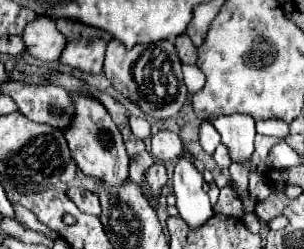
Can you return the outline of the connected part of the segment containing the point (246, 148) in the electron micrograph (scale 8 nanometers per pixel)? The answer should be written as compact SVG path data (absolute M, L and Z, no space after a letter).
M225 115L225 117L209 117L209 123L219 131L221 143L229 149L229 157L233 161L247 161L253 153L255 139L255 121L249 115Z

